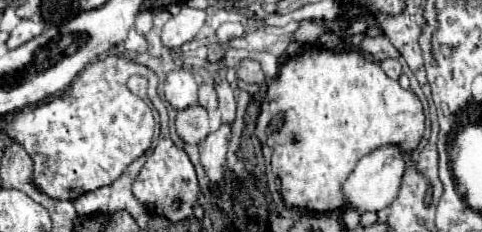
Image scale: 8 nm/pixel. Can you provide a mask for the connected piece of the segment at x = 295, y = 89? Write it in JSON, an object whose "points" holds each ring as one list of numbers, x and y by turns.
{"points":[[309,45,303,53,281,63,277,75,269,83,265,101,277,101,279,111,285,115,283,127,265,139,265,143,273,149,271,171,281,181,279,193,287,207,313,213,331,213,343,207,345,199,341,193,341,183,349,177,363,155,385,145,399,145,407,155,417,147,425,131,423,107,417,95,403,89,399,83,393,83,381,67,369,57,363,57,361,51,333,53,329,49]]}

